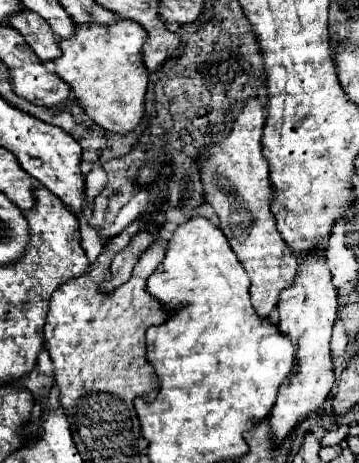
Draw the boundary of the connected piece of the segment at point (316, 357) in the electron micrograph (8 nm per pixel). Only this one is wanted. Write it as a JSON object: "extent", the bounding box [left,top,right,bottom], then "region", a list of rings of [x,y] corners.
{"extent":[269,249,337,443],"region":[[[317,249],[301,259],[301,267],[297,269],[293,285],[289,285],[279,295],[277,311],[279,311],[279,329],[283,335],[291,339],[295,347],[295,369],[289,373],[289,379],[281,383],[277,401],[269,415],[273,441],[281,443],[291,435],[293,427],[299,421],[303,421],[315,411],[321,411],[335,381],[329,341],[337,317],[337,289],[333,287],[327,259],[325,255],[319,255]]]}

